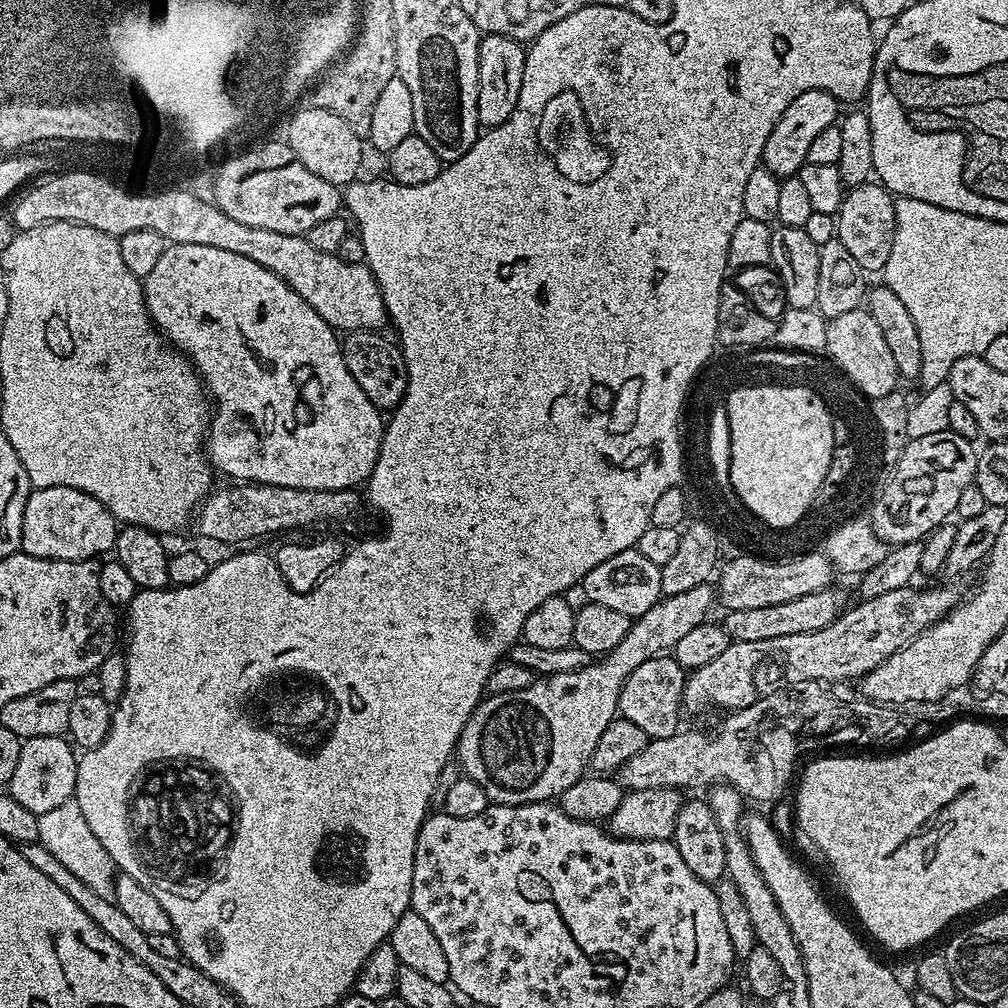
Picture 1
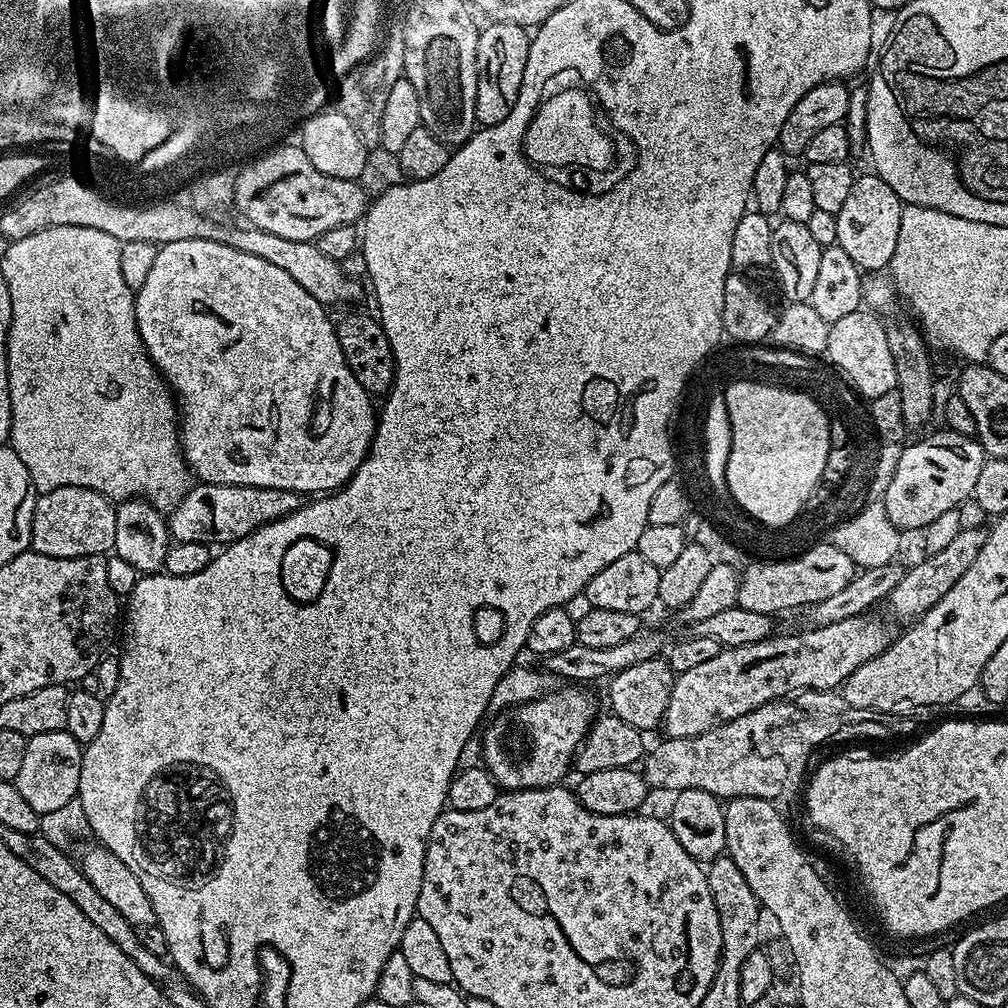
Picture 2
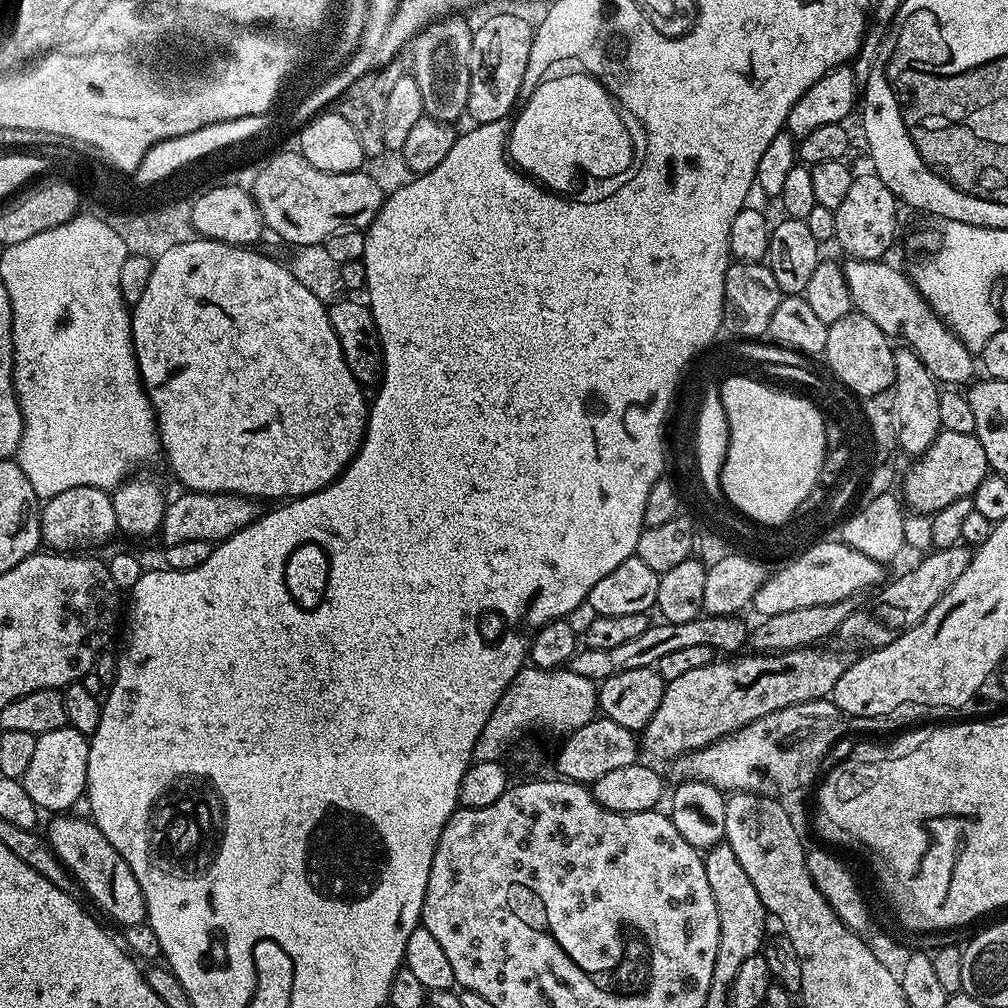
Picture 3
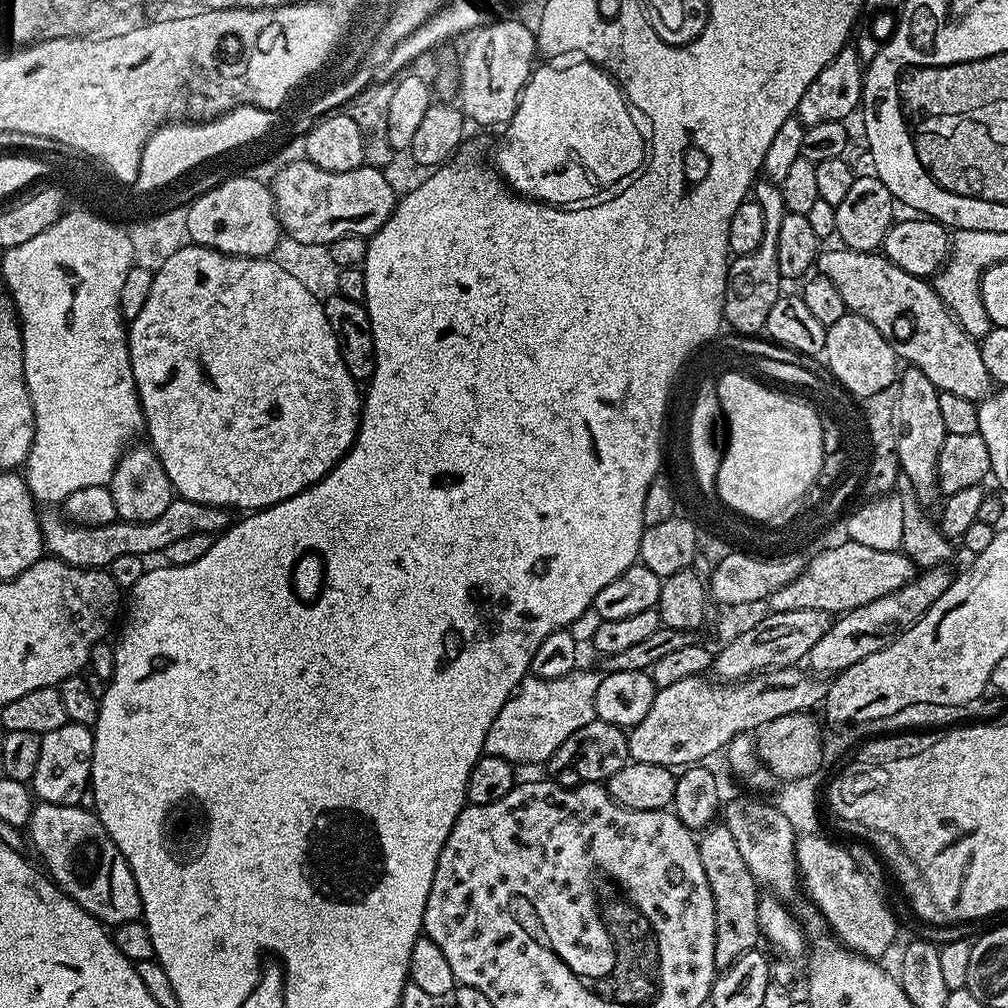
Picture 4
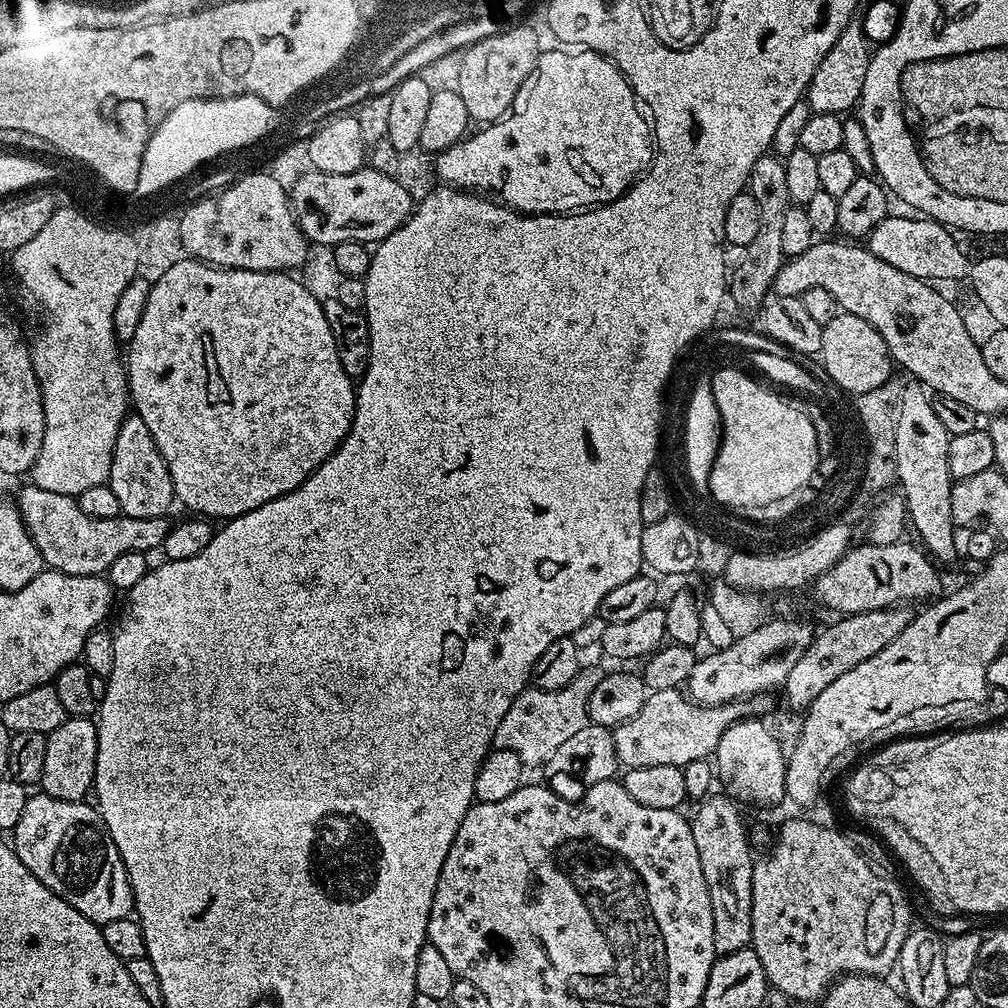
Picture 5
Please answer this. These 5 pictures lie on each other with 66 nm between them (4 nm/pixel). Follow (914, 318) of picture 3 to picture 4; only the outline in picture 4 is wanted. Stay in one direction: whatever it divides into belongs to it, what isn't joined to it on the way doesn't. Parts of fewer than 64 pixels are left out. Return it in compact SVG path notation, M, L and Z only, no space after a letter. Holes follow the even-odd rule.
M843 246L819 253L818 272L834 282L834 290L842 294L842 302L851 315L866 318L866 322L870 322L870 326L877 328L886 342L890 342L897 357L905 365L922 370L922 374L926 374L926 378L930 378L930 382L934 382L934 386L941 392L958 394L958 398L970 398L979 402L993 391L994 385L990 374L986 374L979 343L965 332L959 320L948 311L942 298L936 293L935 287L925 277L907 273L879 251L859 252Z

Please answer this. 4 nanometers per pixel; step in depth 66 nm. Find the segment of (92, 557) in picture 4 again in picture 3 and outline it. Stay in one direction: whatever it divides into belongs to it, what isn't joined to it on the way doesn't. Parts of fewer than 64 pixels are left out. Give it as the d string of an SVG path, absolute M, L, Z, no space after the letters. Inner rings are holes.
M187 490L181 491L181 493L177 500L169 499L164 510L158 536L159 539L164 539L165 545L174 542L210 542L215 546L222 540L229 540L234 534L238 534L238 530L250 526L262 515L261 505L250 496L235 496L225 492L189 492Z

